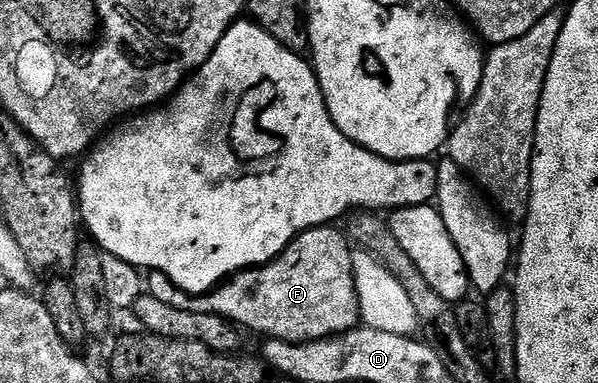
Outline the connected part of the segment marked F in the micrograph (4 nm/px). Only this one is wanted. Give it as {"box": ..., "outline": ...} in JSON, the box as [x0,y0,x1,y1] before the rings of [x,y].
{"box":[220,224,361,342],"outline":[[[328,224],[306,230],[266,266],[234,275],[224,287],[227,302],[220,311],[244,331],[256,330],[286,342],[317,342],[356,329],[361,317],[351,259],[353,246],[342,229],[335,229],[339,228]]]}

